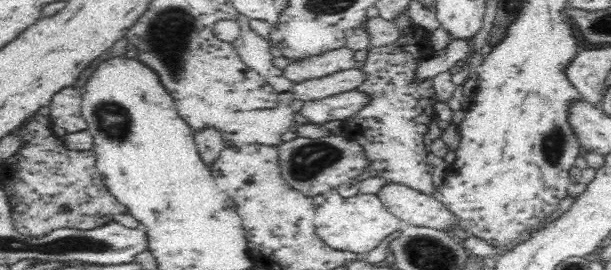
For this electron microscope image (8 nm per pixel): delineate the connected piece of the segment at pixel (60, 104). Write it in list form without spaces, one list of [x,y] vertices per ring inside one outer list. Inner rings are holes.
[[[74,88],[60,90],[50,104],[50,120],[67,133],[87,130],[88,124],[81,112],[82,96]]]

